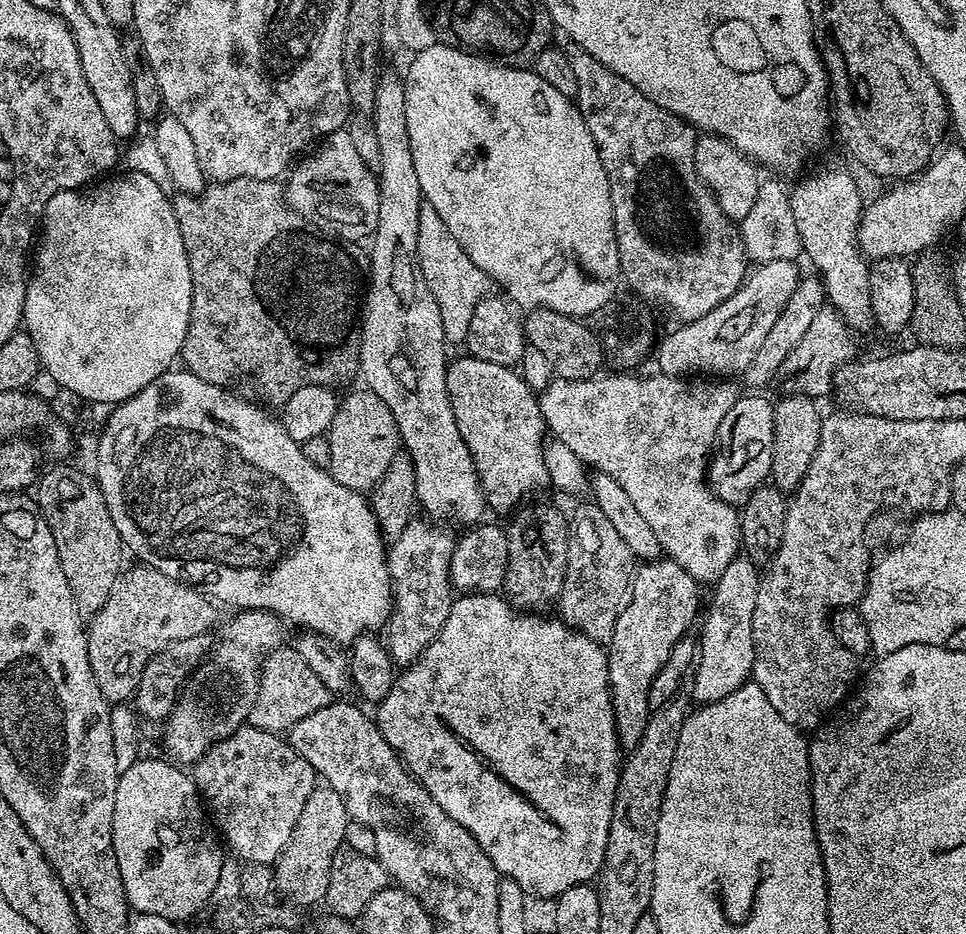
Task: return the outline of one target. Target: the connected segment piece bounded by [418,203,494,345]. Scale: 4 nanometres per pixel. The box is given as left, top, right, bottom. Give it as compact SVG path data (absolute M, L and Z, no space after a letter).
M424 203L420 207L418 250L423 278L426 279L426 284L441 311L444 339L451 345L461 345L468 339L470 321L478 302L491 293L494 285L489 276L462 250L462 246L458 245L454 234L446 230L445 222L432 204Z

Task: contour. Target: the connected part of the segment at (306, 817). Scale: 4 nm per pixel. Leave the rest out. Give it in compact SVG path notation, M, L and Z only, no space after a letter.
M318 786L306 798L306 806L302 806L302 814L298 818L298 826L294 826L294 834L290 834L290 842L282 850L276 860L276 892L287 903L293 906L304 904L320 904L326 894L326 886L330 886L330 866L334 862L334 854L345 847L344 835L349 822L346 802L337 792L327 786Z

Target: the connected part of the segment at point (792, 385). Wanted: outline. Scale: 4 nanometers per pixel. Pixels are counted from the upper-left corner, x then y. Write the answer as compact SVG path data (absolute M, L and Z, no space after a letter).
M831 306L821 308L818 314L814 314L814 322L810 322L802 342L798 342L798 346L794 346L794 350L790 350L786 358L782 369L783 391L797 396L827 397L832 390L832 375L857 355L855 339L857 340L857 337L852 329L836 313L835 308Z

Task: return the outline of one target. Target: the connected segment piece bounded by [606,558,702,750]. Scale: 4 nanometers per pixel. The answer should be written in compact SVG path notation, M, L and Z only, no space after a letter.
M649 560L637 567L630 602L620 610L612 639L606 644L608 685L612 691L614 722L621 749L631 750L642 742L648 717L653 711L648 701L650 684L662 666L666 666L670 650L674 650L683 636L689 635L691 628L688 627L695 620L697 623L702 608L700 591L702 588L698 581L690 578L690 574L686 574L686 570L673 560Z

